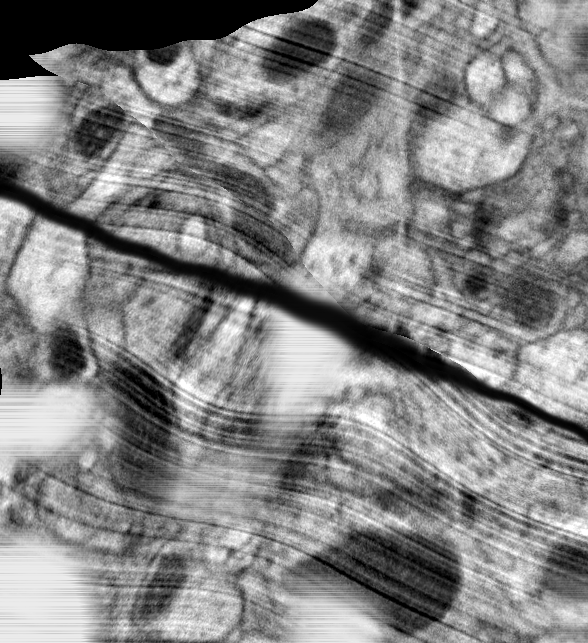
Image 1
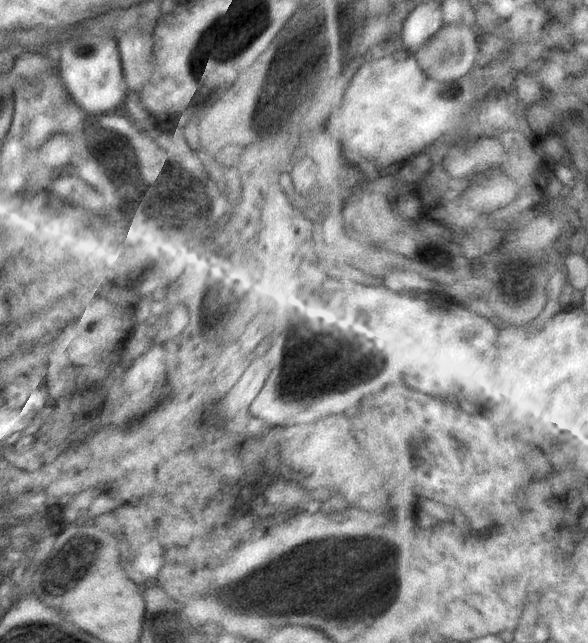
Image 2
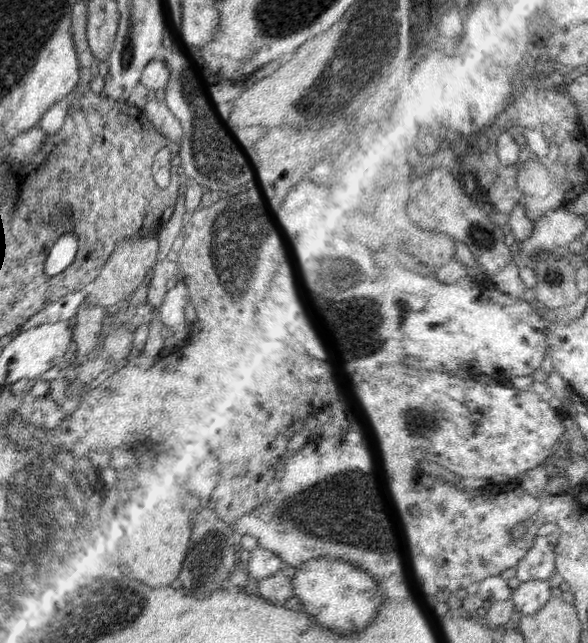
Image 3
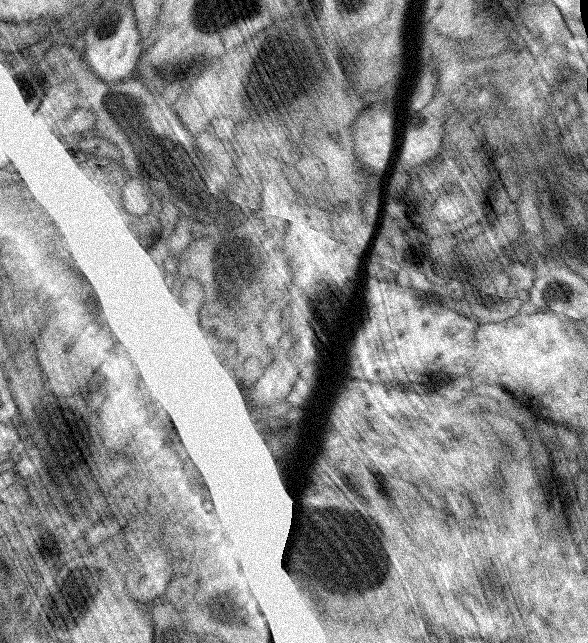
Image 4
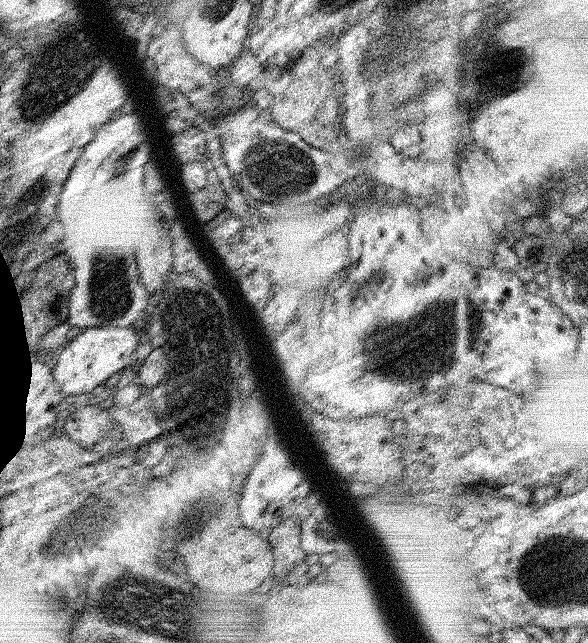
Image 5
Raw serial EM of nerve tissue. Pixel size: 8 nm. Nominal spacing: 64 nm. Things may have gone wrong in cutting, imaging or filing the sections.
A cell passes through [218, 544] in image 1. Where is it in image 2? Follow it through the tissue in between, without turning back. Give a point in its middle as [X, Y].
[145, 560]

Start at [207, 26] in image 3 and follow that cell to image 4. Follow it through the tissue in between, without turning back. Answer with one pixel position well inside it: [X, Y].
[148, 0]

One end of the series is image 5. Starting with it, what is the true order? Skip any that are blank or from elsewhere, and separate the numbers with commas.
5, 1, 4, 2, 3

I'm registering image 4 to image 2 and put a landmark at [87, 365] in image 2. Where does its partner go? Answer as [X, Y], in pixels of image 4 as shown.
[63, 396]

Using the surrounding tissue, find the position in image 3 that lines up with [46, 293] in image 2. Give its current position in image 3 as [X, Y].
[106, 200]

